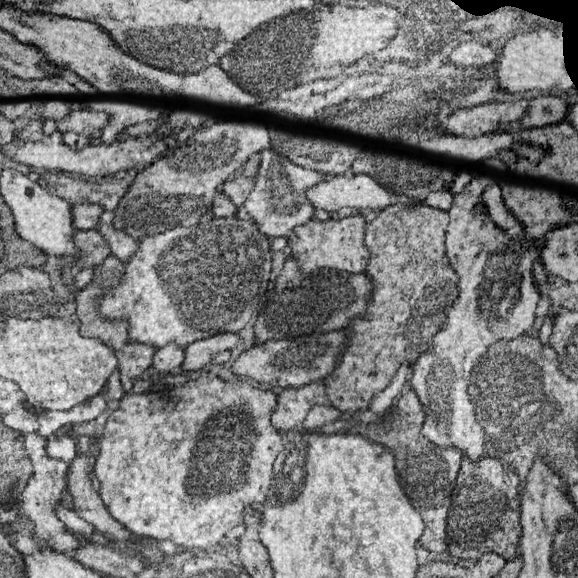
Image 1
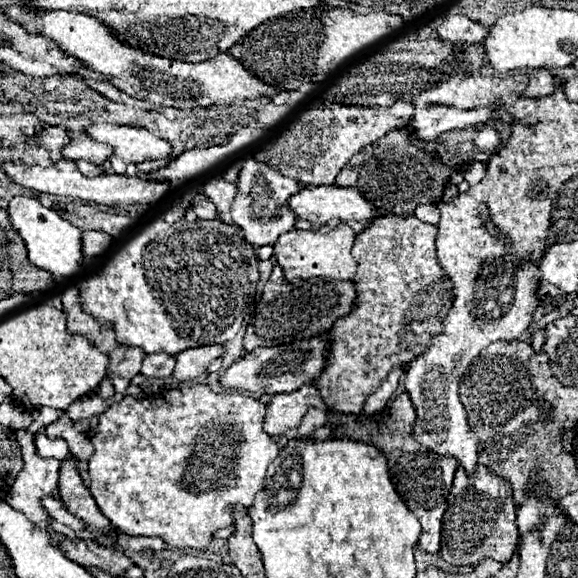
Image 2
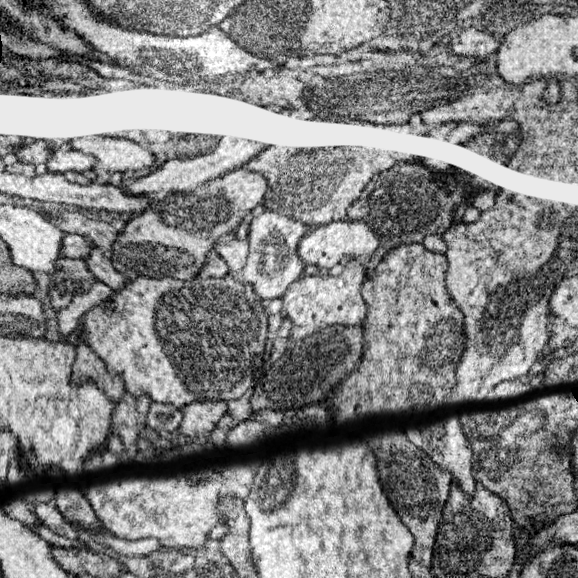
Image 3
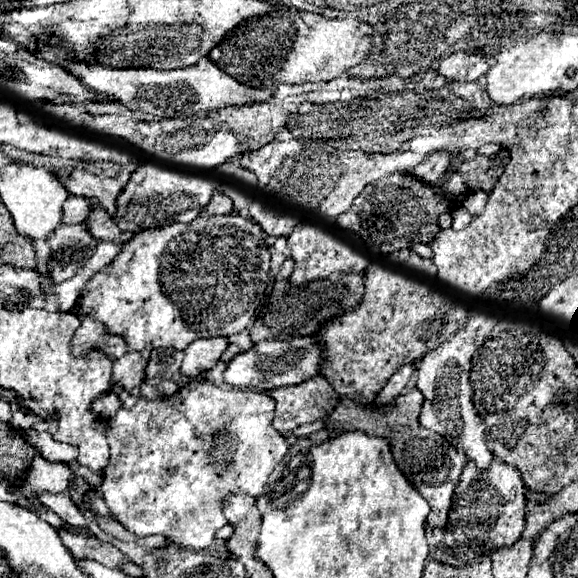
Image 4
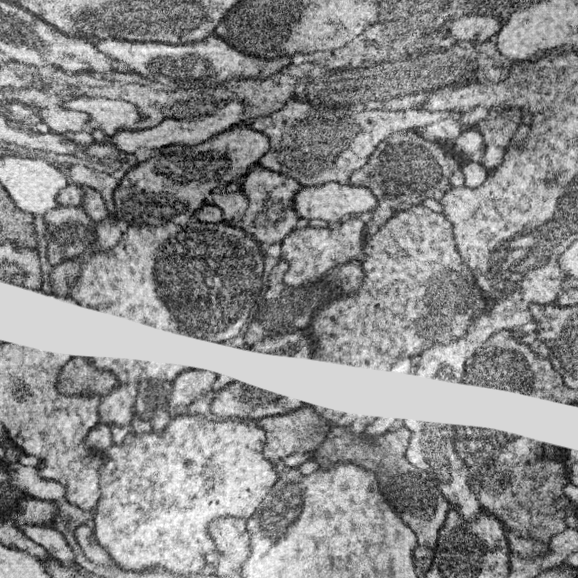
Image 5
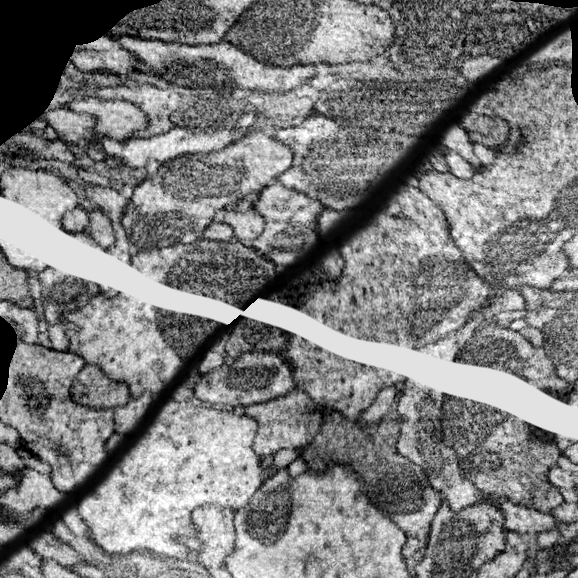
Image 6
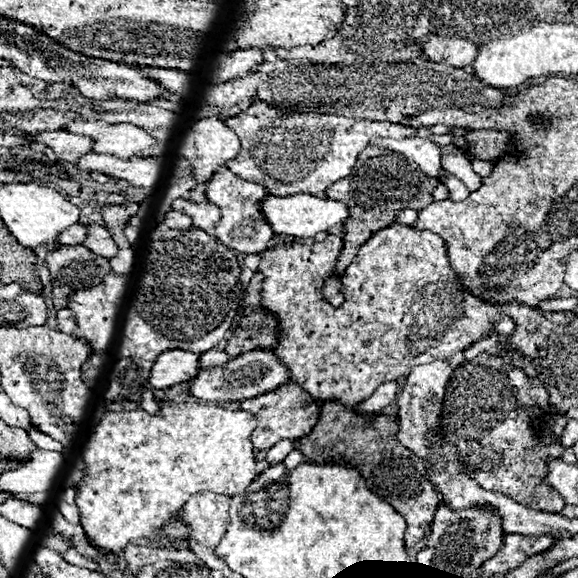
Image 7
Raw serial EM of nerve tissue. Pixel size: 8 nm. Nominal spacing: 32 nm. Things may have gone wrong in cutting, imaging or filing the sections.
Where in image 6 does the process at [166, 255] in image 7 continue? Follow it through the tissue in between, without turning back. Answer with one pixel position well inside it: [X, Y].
[168, 327]

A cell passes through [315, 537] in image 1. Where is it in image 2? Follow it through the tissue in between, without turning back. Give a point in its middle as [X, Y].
[337, 545]

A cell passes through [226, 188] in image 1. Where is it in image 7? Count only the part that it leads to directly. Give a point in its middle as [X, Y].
[204, 215]

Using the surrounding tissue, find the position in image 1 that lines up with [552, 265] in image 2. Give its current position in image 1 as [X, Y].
[558, 253]

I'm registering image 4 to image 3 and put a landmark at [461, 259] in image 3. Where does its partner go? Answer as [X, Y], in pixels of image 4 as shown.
[450, 264]

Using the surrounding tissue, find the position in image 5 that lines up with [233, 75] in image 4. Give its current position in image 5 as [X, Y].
[242, 48]

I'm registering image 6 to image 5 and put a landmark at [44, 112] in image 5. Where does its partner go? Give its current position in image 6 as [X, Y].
[56, 113]

